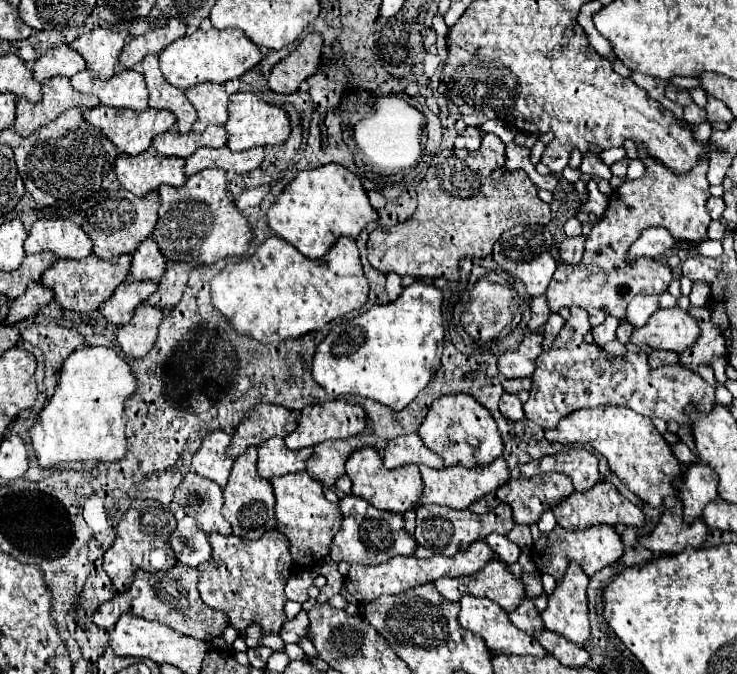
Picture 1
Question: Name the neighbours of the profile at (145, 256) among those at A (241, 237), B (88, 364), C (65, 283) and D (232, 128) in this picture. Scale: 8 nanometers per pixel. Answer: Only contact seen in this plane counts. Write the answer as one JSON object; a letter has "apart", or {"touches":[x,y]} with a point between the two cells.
{"A":{"touches":[159,248]},"B":"apart","C":{"touches":[129,267]},"D":"apart"}

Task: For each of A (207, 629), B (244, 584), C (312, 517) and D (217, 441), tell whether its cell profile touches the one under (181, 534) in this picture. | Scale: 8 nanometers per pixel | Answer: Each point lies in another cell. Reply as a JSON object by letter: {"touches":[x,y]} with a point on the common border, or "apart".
{"A":{"touches":[187,567]},"B":{"touches":[211,551]},"C":"apart","D":"apart"}

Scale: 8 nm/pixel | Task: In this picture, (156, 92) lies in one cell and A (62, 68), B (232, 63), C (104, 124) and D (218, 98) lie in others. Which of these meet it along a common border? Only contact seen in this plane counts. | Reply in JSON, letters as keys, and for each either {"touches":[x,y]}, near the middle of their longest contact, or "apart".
{"A":"apart","B":{"touches":[165,78]},"C":{"touches":[166,110]},"D":{"touches":[193,109]}}

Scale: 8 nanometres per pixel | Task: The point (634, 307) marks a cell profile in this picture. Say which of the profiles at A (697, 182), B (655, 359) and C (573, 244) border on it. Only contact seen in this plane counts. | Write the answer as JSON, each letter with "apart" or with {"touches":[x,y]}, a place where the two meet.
{"A":{"touches":[634,297]},"B":"apart","C":"apart"}

